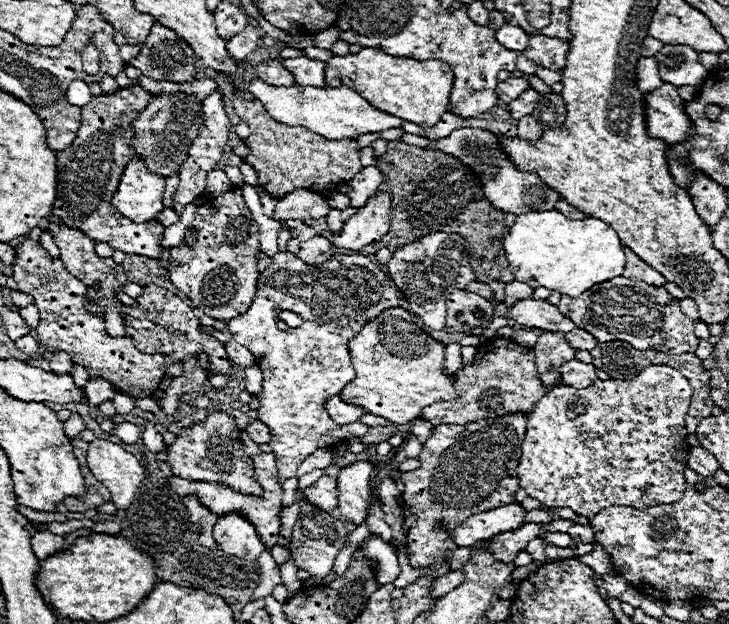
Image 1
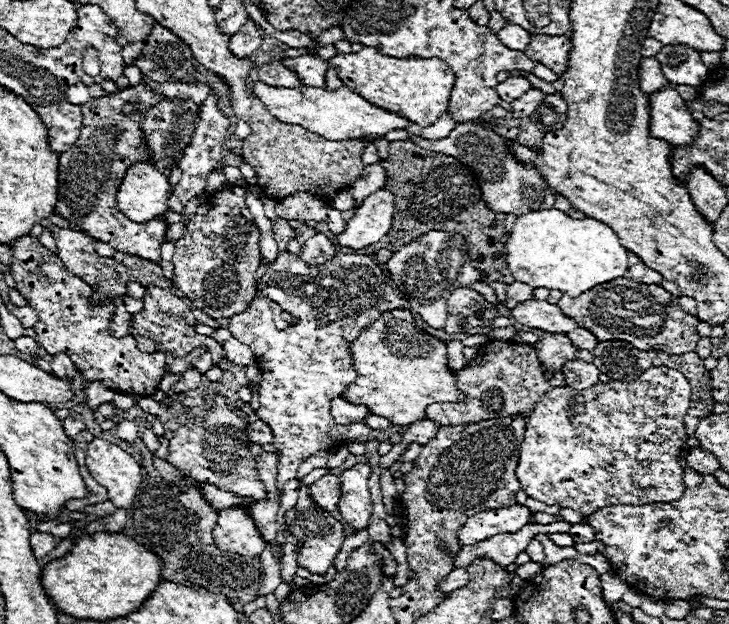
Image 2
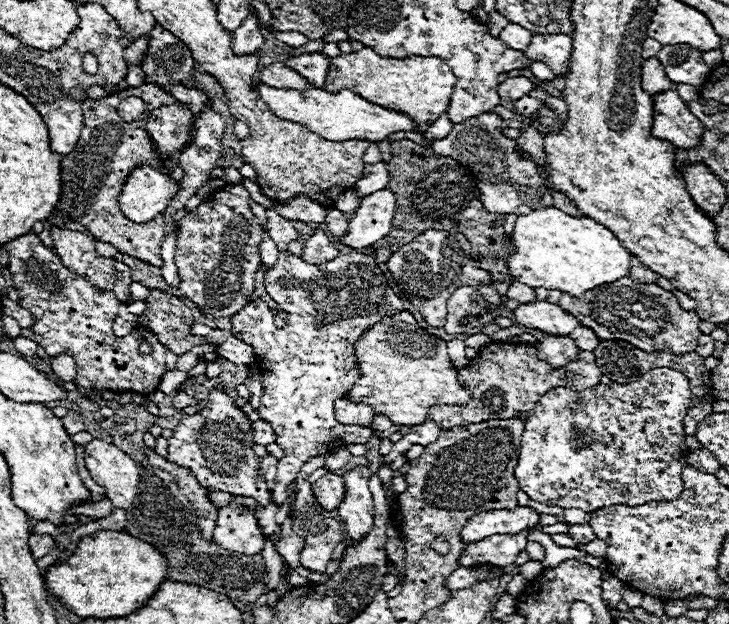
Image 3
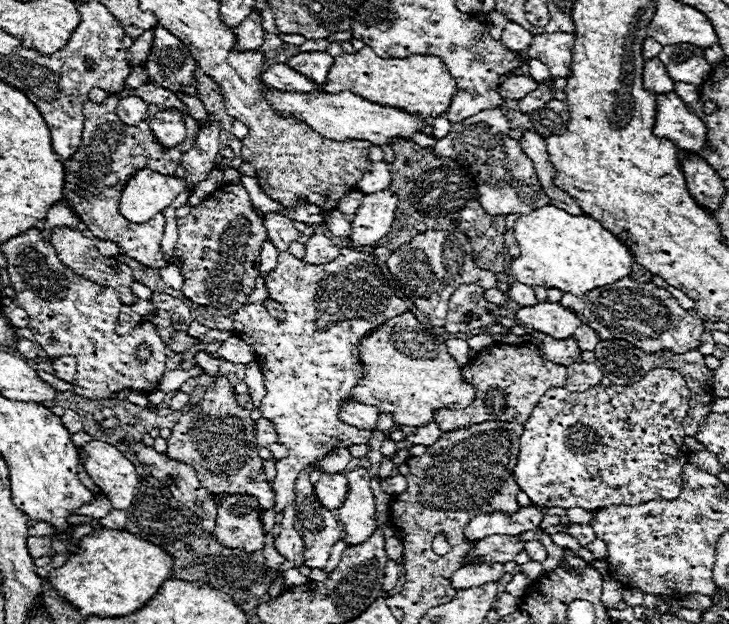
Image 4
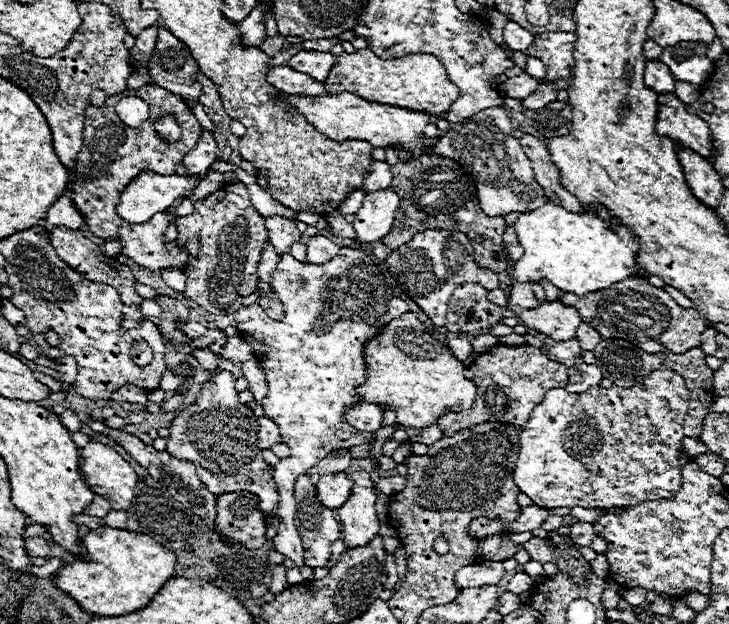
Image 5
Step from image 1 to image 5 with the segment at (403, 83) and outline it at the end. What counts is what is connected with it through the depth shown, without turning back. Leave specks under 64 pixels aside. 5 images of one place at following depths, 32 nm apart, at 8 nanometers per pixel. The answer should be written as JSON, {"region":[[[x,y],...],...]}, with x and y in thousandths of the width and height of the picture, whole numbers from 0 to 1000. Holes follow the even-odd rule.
{"region":[[[508,77],[491,80],[488,87],[469,83],[461,90],[461,103],[455,106],[447,131],[447,144],[453,151],[483,147],[508,163],[551,170],[565,179],[584,179],[590,186],[601,186],[615,179],[620,163],[628,157],[628,141],[617,131],[609,103],[593,87],[562,87],[557,93],[524,96]]]}

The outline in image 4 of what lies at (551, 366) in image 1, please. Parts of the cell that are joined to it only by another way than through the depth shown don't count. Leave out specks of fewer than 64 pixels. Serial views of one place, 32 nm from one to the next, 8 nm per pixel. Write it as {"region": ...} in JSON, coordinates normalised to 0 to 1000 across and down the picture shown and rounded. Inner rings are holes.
{"region":[[[749,538],[743,545],[743,551],[738,554],[738,564],[743,574],[768,583],[768,587],[779,587],[782,580],[796,580],[796,558],[793,548],[787,542],[776,542],[776,545],[765,545],[757,538]]]}

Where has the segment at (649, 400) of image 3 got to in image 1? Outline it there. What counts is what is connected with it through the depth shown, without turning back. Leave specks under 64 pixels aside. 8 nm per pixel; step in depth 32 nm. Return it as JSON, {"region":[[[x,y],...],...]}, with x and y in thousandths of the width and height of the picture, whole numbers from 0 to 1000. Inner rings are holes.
{"region":[[[889,587],[875,603],[870,603],[867,609],[845,609],[845,606],[823,609],[823,606],[818,606],[815,615],[809,615],[807,622],[793,625],[785,619],[765,619],[763,625],[749,628],[749,635],[724,663],[724,689],[722,689],[722,702],[716,708],[716,734],[711,744],[713,779],[724,788],[727,798],[735,798],[738,804],[743,804],[749,811],[785,814],[790,824],[798,824],[804,830],[815,830],[815,824],[820,824],[823,817],[829,817],[834,811],[864,811],[864,814],[883,817],[889,811],[930,804],[941,785],[938,750],[941,750],[941,734],[947,728],[947,712],[944,712],[944,692],[941,692],[941,673],[938,670],[944,660],[947,638],[949,638],[947,612],[930,593],[925,593],[919,587]]]}

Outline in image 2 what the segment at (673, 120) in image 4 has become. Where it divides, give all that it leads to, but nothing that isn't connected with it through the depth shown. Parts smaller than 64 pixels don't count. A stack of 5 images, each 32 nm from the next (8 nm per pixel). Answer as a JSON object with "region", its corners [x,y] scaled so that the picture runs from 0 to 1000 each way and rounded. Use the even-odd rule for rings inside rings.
{"region":[[[911,138],[889,157],[894,221],[908,221],[922,234],[952,228],[952,215],[957,215],[957,196],[947,189],[947,179],[941,176],[941,167],[930,154],[927,141]]]}

